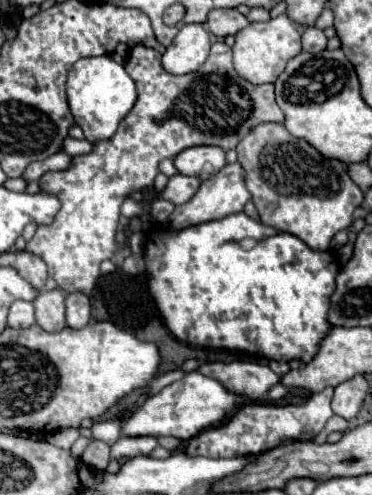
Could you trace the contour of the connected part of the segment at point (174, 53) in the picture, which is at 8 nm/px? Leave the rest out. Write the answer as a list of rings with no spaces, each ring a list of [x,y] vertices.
[[[183,25],[163,53],[163,69],[171,75],[199,71],[209,55],[209,31],[205,25]]]

